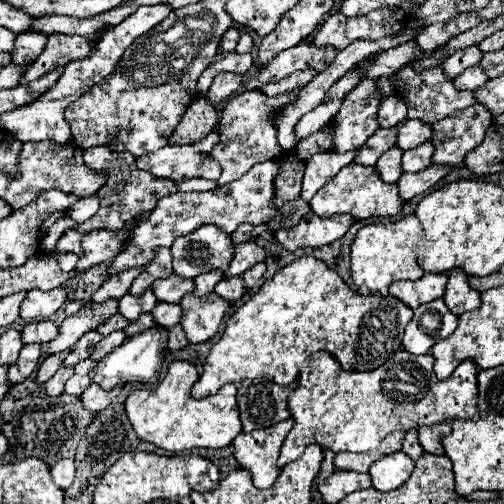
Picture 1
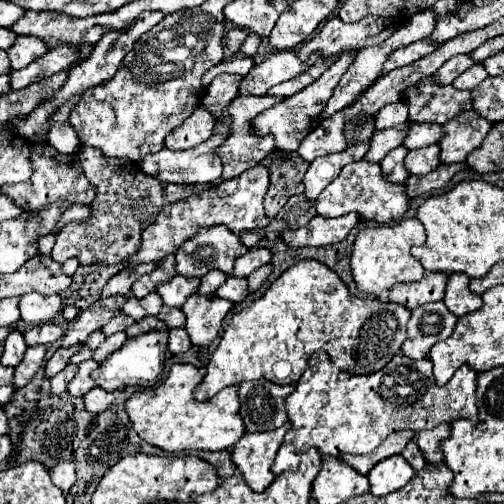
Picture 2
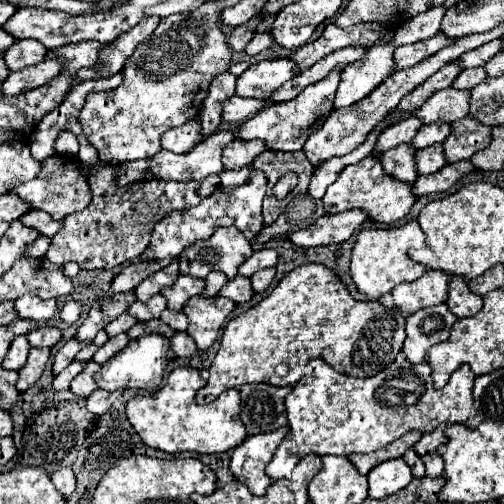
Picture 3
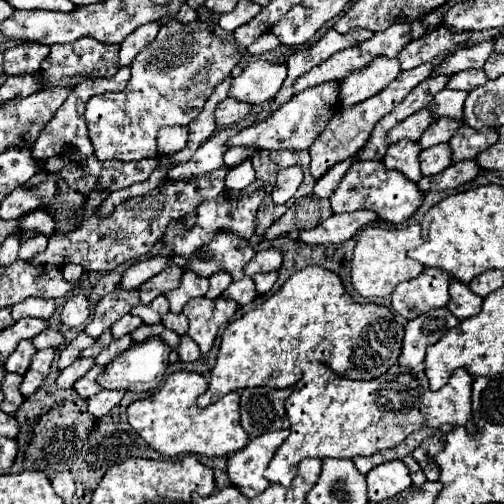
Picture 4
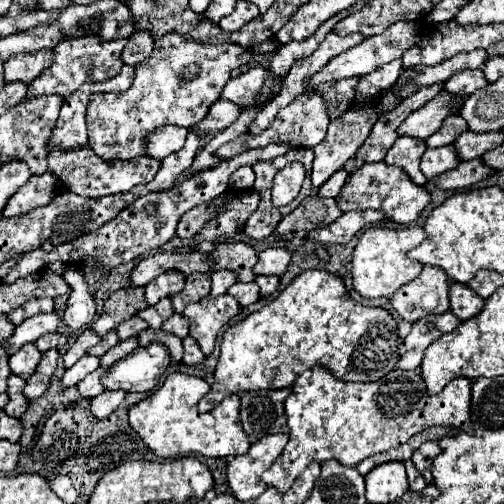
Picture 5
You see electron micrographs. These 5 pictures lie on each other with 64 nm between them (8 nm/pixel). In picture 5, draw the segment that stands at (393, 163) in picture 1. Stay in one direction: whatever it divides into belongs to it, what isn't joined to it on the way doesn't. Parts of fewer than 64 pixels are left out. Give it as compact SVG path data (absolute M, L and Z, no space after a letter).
M400 136L396 140L396 144L388 150L384 162L390 164L390 166L400 166L412 178L414 184L424 186L426 178L420 172L420 156L424 154L424 150L426 150L424 140L416 140L416 138L410 138L410 136Z

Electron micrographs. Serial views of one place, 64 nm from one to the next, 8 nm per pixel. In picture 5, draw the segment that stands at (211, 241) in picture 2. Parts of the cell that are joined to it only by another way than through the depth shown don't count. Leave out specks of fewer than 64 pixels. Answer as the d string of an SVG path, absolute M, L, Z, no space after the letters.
M218 242L214 246L214 250L208 254L208 258L212 260L210 272L214 272L214 270L232 270L232 272L236 272L238 280L242 280L242 282L252 282L256 278L252 274L252 266L256 264L258 256L256 256L256 252L250 244Z

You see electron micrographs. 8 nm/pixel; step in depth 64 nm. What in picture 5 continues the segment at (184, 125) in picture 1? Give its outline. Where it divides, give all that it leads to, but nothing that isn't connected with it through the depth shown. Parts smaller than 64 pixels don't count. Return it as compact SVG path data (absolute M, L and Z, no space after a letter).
M164 126L154 130L148 136L148 156L162 160L172 152L178 152L184 146L188 130L186 128L176 128L176 126Z

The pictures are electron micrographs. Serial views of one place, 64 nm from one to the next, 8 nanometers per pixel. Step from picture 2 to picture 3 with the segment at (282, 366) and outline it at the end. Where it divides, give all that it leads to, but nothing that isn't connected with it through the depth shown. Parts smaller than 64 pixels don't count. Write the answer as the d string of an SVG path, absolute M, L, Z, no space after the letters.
M314 262L302 264L288 272L270 296L226 324L220 348L208 368L210 378L196 394L196 402L208 404L224 390L252 382L296 388L310 358L322 358L348 376L374 376L402 350L404 326L406 316L398 308L358 302L330 268Z

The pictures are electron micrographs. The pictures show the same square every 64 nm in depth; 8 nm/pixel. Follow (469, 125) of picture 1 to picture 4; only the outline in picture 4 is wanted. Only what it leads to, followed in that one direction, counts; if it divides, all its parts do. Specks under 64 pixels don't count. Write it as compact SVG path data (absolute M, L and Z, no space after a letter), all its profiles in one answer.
M462 122L462 126L454 132L452 140L448 142L450 148L452 148L452 160L454 162L472 160L480 152L490 148L496 140L498 140L498 132L496 130L492 130L492 128L474 130L474 128L468 128L468 124Z

